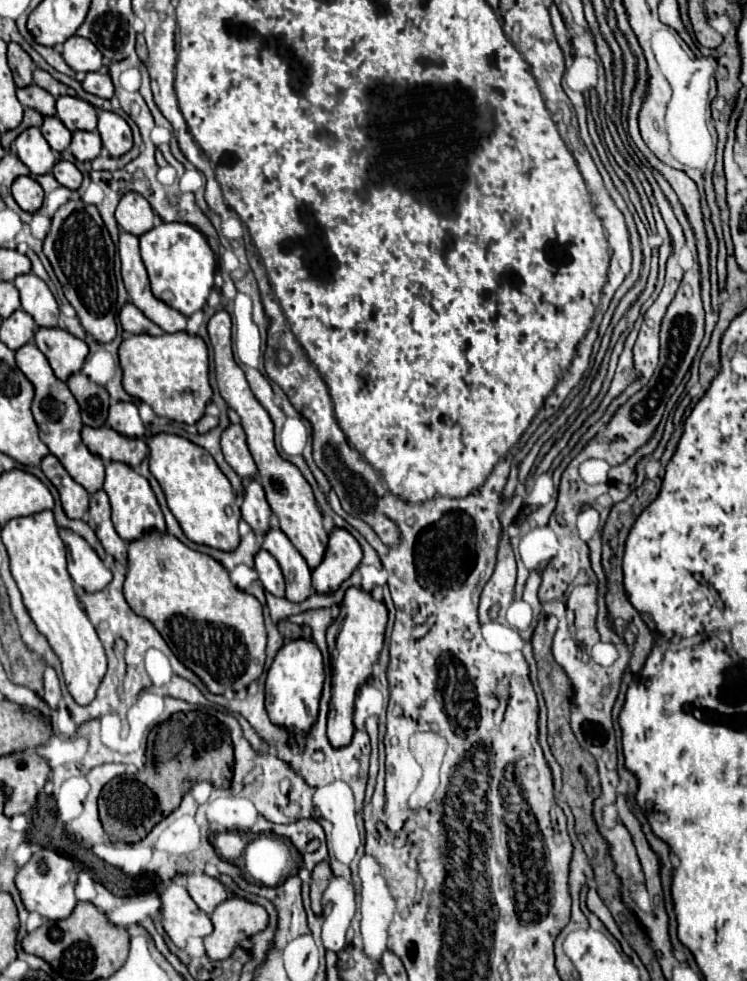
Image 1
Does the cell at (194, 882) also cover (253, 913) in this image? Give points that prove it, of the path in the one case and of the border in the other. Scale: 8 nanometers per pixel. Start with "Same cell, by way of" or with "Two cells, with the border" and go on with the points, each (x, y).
Two cells, with the border (211, 915), (214, 914), (214, 911), (217, 909), (217, 906), (219, 906), (219, 904), (222, 904), (228, 897), (231, 896)

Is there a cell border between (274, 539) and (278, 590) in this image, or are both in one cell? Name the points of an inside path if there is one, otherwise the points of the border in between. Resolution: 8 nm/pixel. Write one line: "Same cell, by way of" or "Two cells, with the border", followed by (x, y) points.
Two cells, with the border (262, 547), (267, 552), (270, 552), (275, 557), (275, 560), (279, 562), (286, 582), (285, 597)

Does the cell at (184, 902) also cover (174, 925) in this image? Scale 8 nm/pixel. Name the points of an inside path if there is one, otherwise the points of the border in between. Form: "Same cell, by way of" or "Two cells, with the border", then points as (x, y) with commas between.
Same cell, by way of (185, 918)

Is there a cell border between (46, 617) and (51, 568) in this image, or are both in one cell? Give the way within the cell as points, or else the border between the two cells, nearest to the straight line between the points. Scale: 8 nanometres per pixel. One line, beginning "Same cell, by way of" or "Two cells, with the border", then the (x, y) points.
Same cell, by way of (49, 593)

